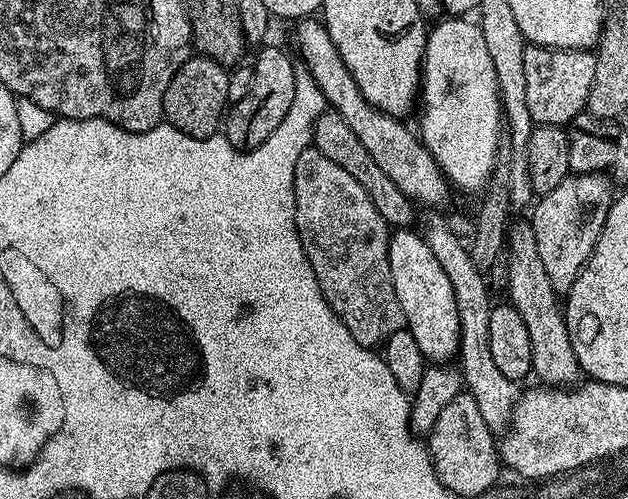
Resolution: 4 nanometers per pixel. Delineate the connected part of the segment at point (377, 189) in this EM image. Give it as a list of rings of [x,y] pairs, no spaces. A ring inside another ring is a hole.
[[[328,112],[317,119],[313,146],[314,149],[321,152],[321,156],[327,156],[329,160],[333,160],[333,164],[341,164],[341,168],[345,168],[345,172],[349,172],[349,176],[353,176],[353,180],[357,180],[357,184],[361,184],[361,188],[365,188],[365,196],[369,196],[369,200],[373,200],[373,208],[377,208],[377,212],[381,212],[381,216],[387,221],[388,226],[407,228],[412,225],[411,221],[415,218],[414,208],[416,209],[412,199],[407,198],[405,192],[401,192],[401,188],[397,188],[397,184],[393,184],[393,180],[389,180],[389,176],[385,176],[385,172],[381,172],[381,168],[377,168],[373,156],[369,156],[369,152],[362,146],[361,140],[357,140],[353,128],[349,128],[349,124],[345,124],[341,115]]]

